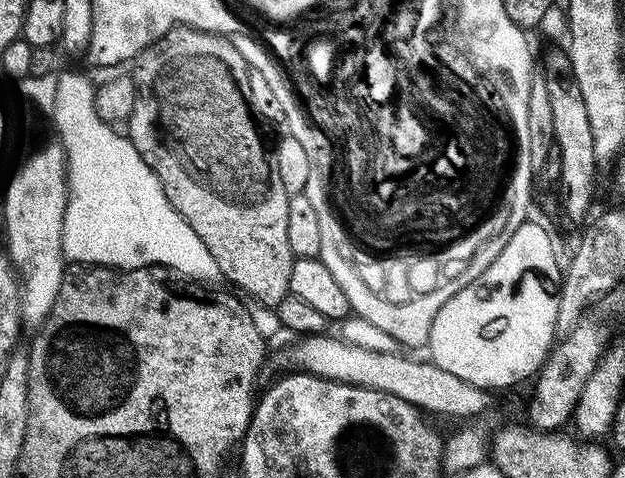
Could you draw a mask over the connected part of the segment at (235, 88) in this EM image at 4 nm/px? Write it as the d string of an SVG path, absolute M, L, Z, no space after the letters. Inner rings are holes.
M175 26L169 32L161 35L153 44L149 44L134 58L129 73L132 80L135 81L137 100L133 104L131 117L125 123L125 133L137 148L141 160L145 160L145 164L149 164L149 168L157 176L169 204L183 217L185 224L189 224L189 228L193 228L193 232L197 232L197 236L201 236L201 244L205 244L205 248L209 248L209 256L213 256L213 260L217 260L220 275L224 279L227 277L236 286L232 286L236 291L242 292L248 299L256 298L254 301L260 306L278 307L280 300L289 292L289 272L296 259L289 248L286 226L289 196L281 184L281 175L277 172L274 153L268 147L267 150L263 147L263 138L259 135L258 128L255 127L257 118L249 101L249 67L245 64L241 52L237 52L237 48L233 48L230 37L222 34L210 34L204 30L194 30L191 26Z

